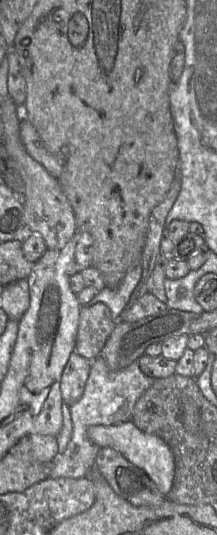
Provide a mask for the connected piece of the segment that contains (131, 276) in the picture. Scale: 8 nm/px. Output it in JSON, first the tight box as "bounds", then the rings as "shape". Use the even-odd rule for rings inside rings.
{"bounds":[84,263,142,321],"shape":[[[141,263],[130,269],[120,284],[115,288],[105,287],[98,291],[94,298],[84,304],[91,306],[95,303],[104,303],[111,311],[111,315],[114,321],[118,321],[122,312],[127,308],[130,297],[138,285],[142,276]]]}

